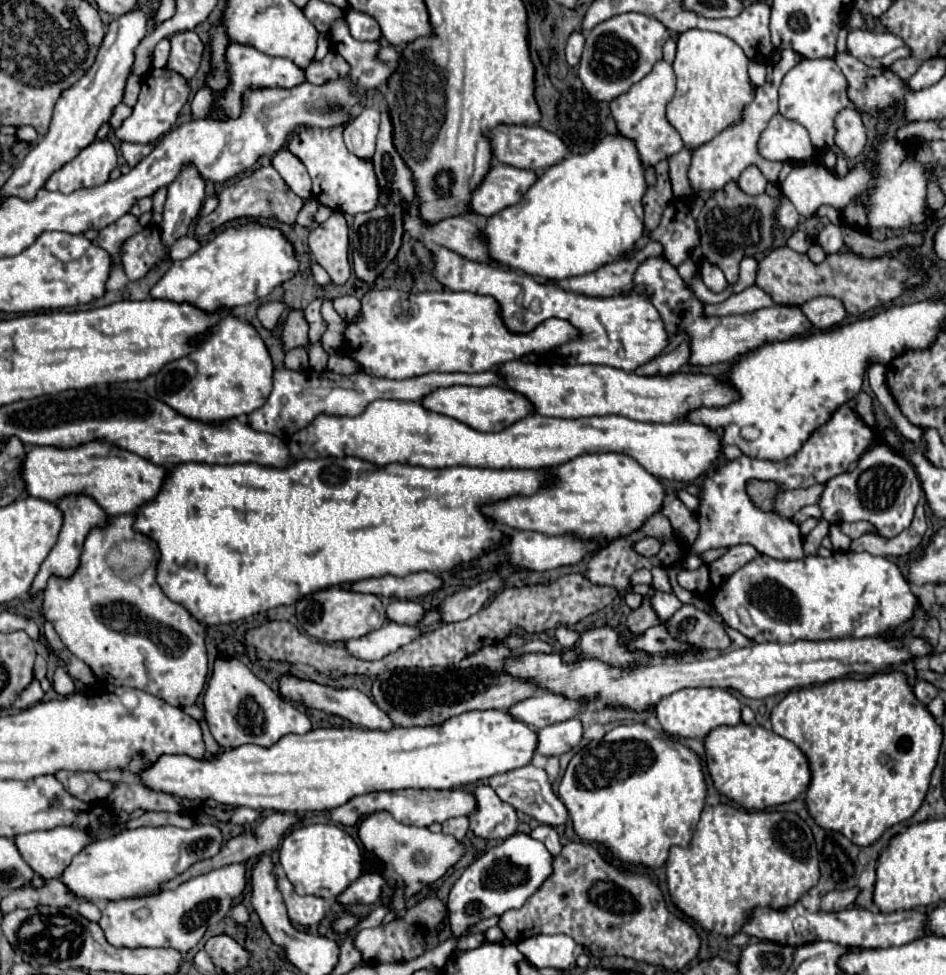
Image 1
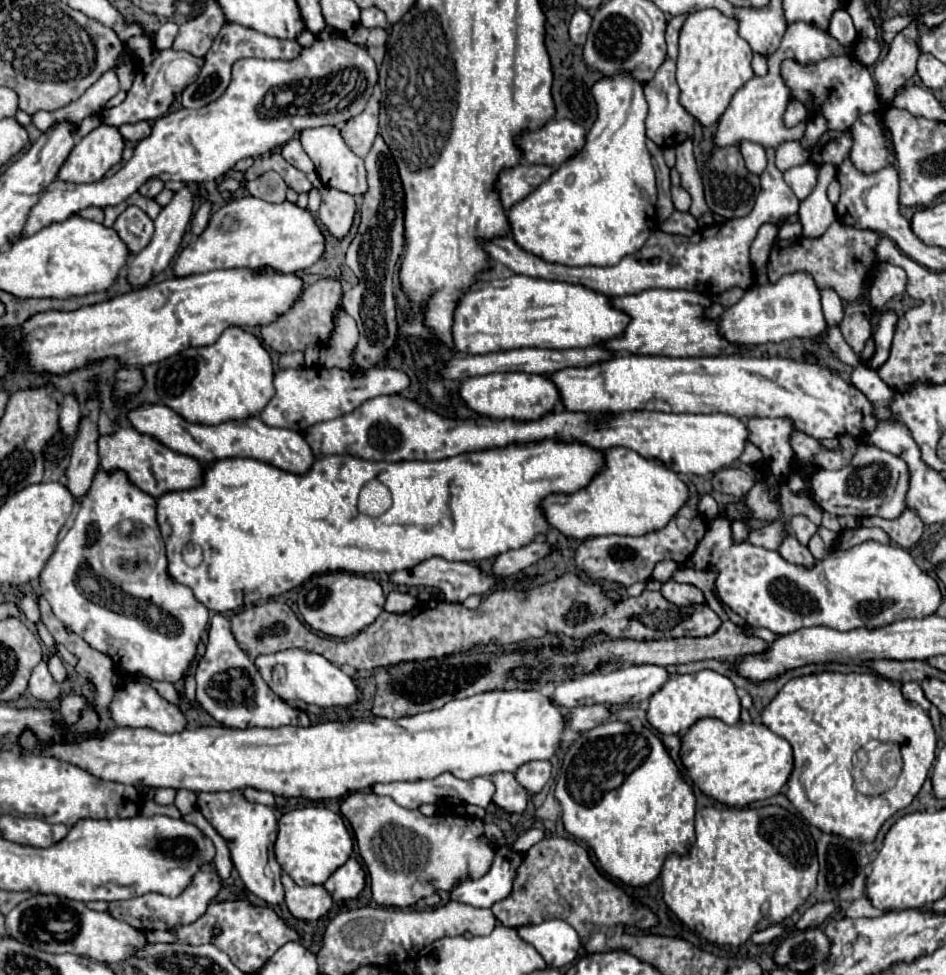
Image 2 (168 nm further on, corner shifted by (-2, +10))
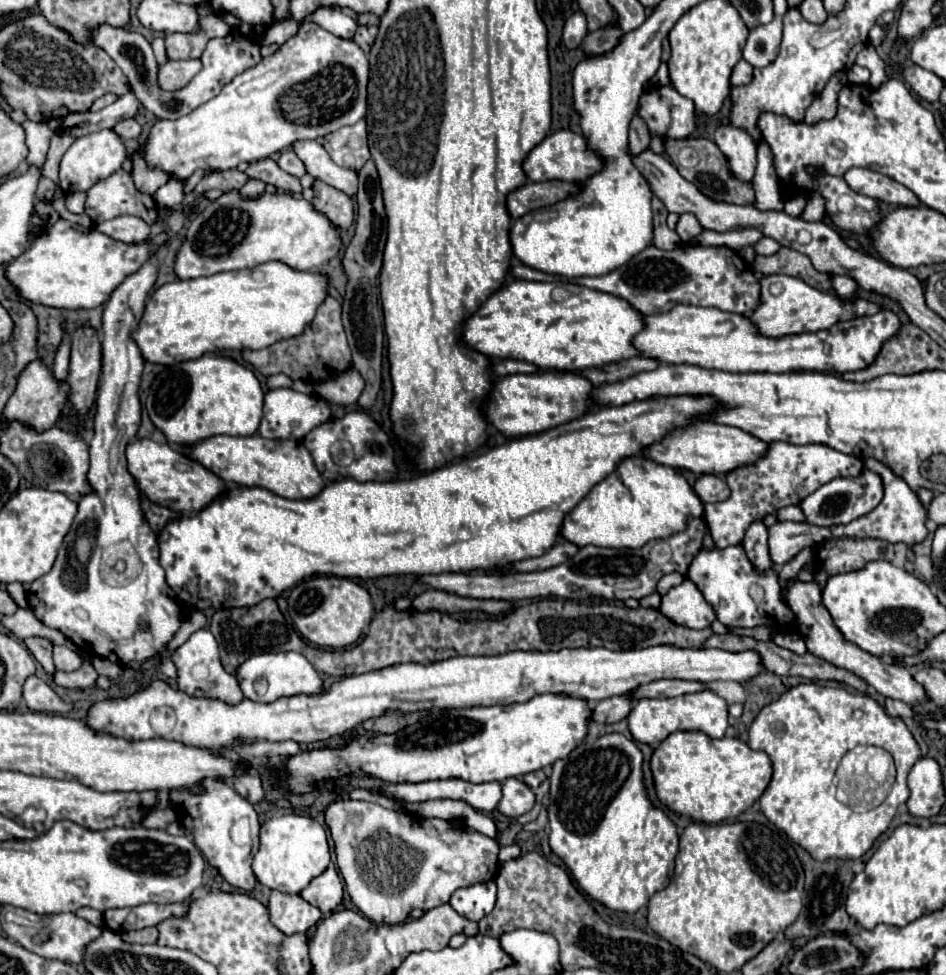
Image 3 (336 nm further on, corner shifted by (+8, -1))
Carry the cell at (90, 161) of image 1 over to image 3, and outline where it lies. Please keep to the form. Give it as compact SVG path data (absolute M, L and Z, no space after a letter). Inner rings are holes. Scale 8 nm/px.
M100 130L100 132L88 134L88 136L76 138L60 162L60 186L66 194L78 192L78 190L88 190L96 182L106 180L108 176L112 176L112 172L120 170L120 166L126 158L128 158L128 154L126 154L124 142L114 130Z

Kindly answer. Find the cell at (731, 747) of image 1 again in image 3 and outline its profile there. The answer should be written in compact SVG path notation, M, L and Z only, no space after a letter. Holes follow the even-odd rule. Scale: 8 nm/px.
M674 732L652 754L650 770L658 800L680 816L704 824L736 818L752 806L772 778L772 762L764 752L748 748L738 738L714 740L704 732Z

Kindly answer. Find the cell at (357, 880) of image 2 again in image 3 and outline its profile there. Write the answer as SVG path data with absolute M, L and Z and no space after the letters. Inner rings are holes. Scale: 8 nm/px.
M330 864L320 876L316 876L302 892L300 896L310 902L312 906L320 908L324 918L332 914L332 910L342 902L342 894L344 894L344 886L342 886L342 878L336 870L334 864Z

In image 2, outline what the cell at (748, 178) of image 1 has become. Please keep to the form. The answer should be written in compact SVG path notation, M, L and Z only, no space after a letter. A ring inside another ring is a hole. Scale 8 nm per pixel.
M744 141L744 143L740 143L740 153L742 153L746 169L750 169L750 173L760 175L766 169L766 151L762 145Z

